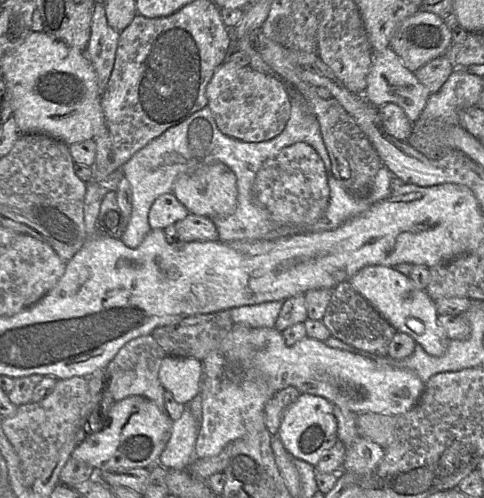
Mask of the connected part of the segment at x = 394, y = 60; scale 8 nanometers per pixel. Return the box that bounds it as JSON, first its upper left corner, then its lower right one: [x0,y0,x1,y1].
[363,47,431,122]

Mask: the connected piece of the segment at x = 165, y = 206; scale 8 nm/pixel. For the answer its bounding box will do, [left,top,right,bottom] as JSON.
[148,193,189,230]

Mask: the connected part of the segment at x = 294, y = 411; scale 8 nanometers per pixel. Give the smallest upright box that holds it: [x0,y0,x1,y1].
[277,394,338,467]

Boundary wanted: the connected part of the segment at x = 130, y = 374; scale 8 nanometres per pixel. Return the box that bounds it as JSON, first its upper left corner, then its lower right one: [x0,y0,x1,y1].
[105,334,165,410]

